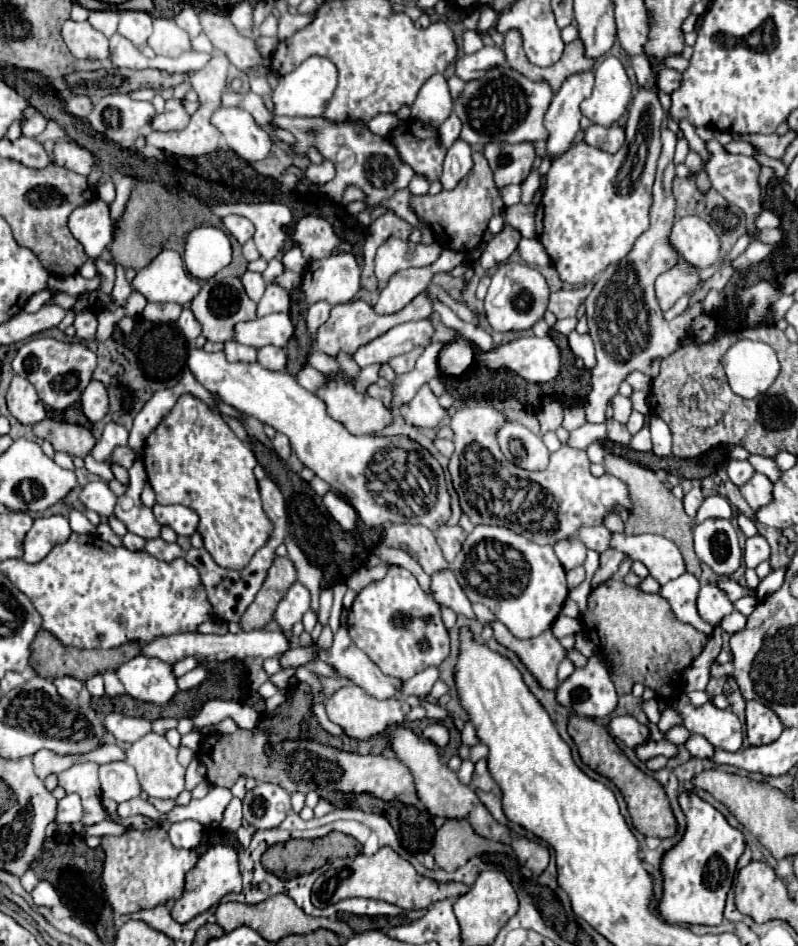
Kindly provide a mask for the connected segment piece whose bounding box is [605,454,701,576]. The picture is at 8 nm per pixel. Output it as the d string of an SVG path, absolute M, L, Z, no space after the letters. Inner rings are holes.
M607 454L605 456L605 470L607 470L607 474L613 474L619 480L623 480L631 490L633 506L629 512L629 520L625 524L625 534L661 534L661 536L673 540L683 554L687 572L693 576L699 576L701 568L699 568L699 558L693 552L691 518L683 512L683 502L673 496L673 492L659 480L659 476L653 470L647 470L639 464L633 464L621 456Z

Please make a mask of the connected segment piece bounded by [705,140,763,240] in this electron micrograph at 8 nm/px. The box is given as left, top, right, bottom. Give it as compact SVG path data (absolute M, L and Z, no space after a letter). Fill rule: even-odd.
M709 140L707 142L707 152L711 154L711 158L705 162L705 172L709 174L711 186L723 198L727 198L731 204L739 206L745 212L745 218L747 218L747 234L753 240L757 240L759 230L755 228L755 220L763 212L761 186L759 186L759 164L751 156L735 156L735 154L729 154L717 140Z

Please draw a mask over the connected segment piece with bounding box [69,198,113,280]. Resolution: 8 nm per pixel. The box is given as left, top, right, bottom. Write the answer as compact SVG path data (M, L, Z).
M93 198L89 204L75 208L69 216L69 230L87 252L87 262L81 266L79 274L91 280L97 276L93 260L105 252L113 236L109 206L101 198Z

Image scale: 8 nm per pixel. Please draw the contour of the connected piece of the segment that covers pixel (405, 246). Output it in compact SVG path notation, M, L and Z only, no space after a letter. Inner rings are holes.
M389 238L383 242L375 256L375 276L379 282L387 282L391 274L413 268L413 266L427 266L435 262L441 254L441 244L413 244L399 238Z

